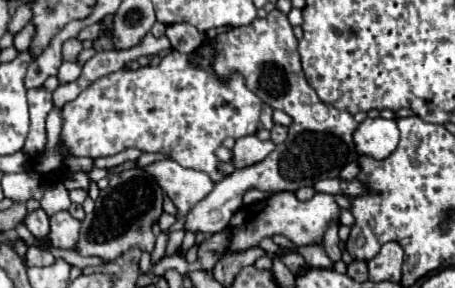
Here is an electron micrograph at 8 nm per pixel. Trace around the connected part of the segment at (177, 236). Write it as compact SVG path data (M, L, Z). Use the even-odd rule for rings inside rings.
M184 230L169 233L169 241L166 248L166 256L174 255L175 251L181 246L184 236Z

